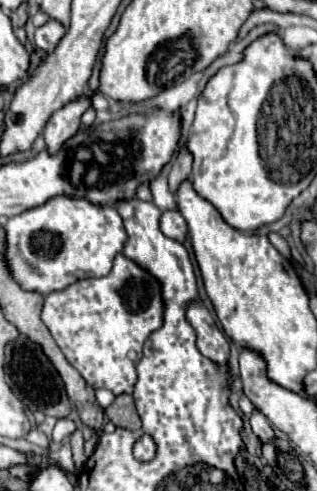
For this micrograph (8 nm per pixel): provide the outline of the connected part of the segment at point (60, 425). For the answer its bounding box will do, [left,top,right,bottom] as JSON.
[51,418,75,442]

